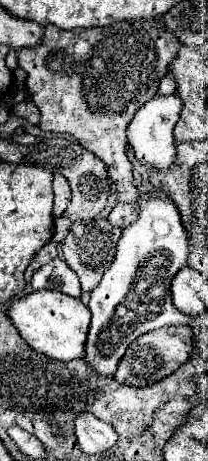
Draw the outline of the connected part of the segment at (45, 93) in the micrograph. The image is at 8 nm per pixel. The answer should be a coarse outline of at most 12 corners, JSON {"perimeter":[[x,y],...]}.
{"perimeter":[[156,20],[18,50],[40,128],[138,188],[126,126],[180,50]]}

